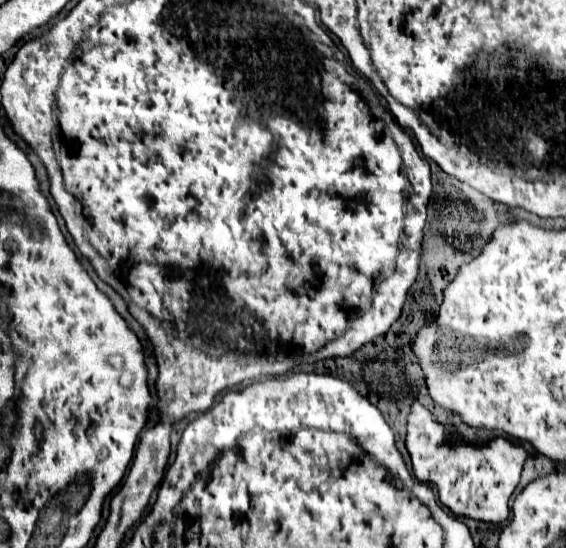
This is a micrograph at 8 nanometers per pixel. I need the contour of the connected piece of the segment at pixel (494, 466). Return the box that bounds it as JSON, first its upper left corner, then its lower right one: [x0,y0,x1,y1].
[406,402,526,524]

